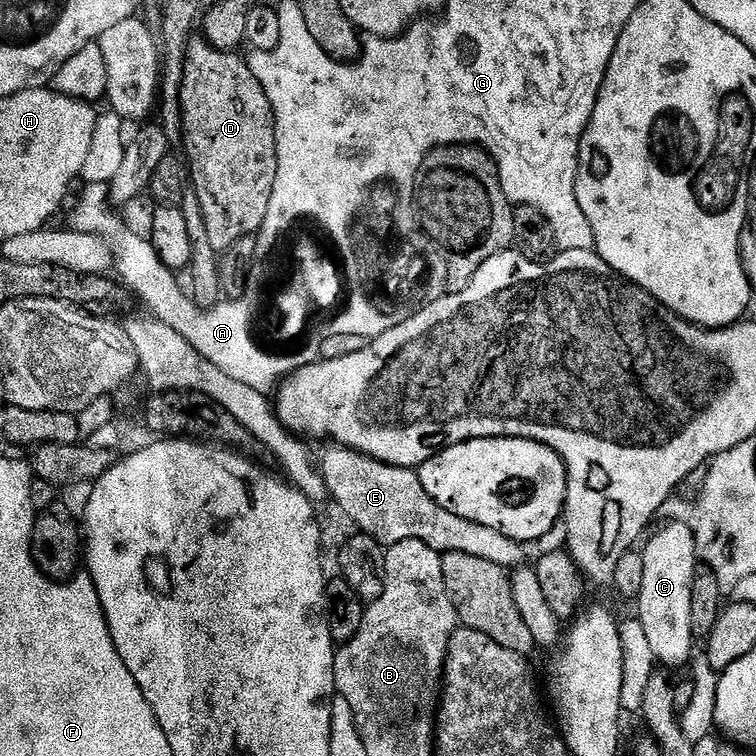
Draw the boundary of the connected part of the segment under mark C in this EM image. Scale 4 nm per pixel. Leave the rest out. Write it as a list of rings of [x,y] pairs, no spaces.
[[[670,522],[643,545],[642,588],[636,599],[636,619],[642,625],[650,650],[659,665],[676,666],[688,656],[680,638],[690,616],[690,594],[698,572],[698,557],[693,534],[685,524]]]

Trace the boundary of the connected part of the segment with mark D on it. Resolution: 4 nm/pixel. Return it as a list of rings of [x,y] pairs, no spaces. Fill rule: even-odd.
[[[203,38],[189,39],[181,82],[182,149],[188,155],[186,172],[201,204],[206,226],[204,239],[217,254],[227,253],[242,238],[259,233],[276,177],[276,121],[272,119],[272,107],[247,63],[238,57],[236,52],[211,48]]]

